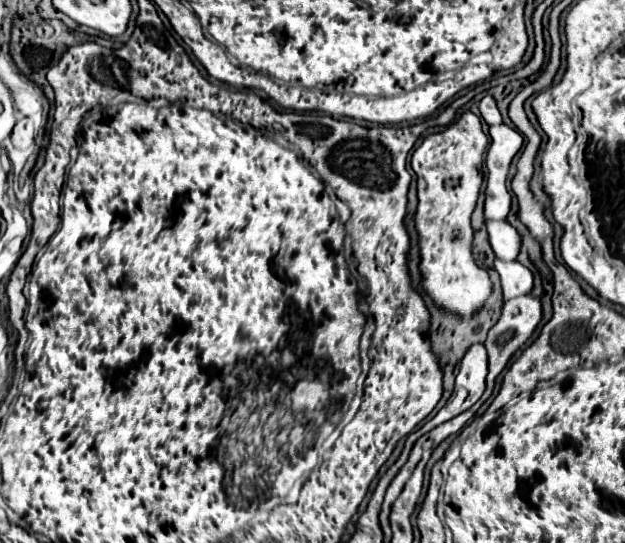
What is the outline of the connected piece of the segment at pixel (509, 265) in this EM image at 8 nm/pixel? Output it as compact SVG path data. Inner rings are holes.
M494 261L496 271L500 273L500 283L504 299L514 299L518 295L528 295L532 289L532 273L518 261Z

